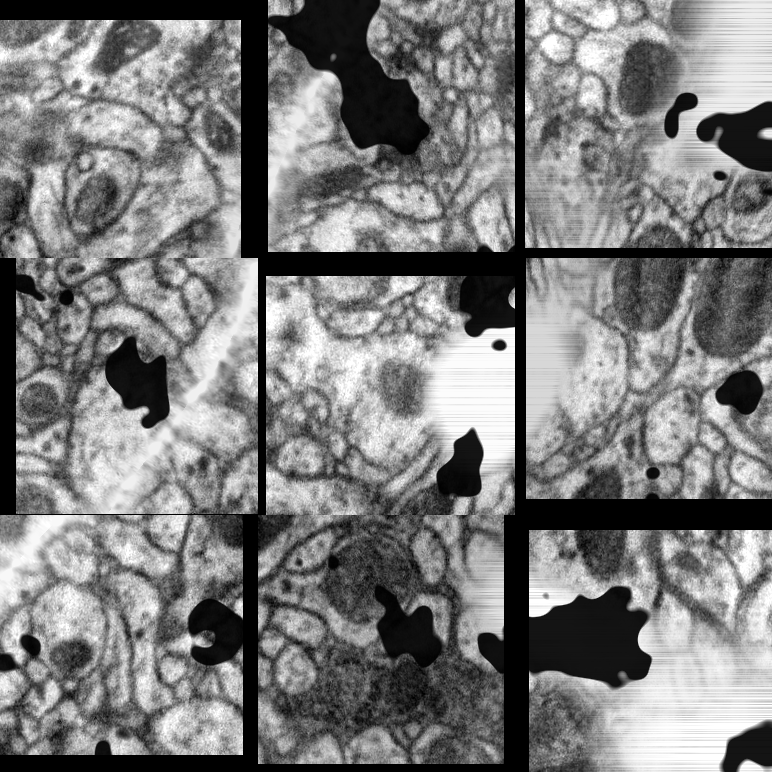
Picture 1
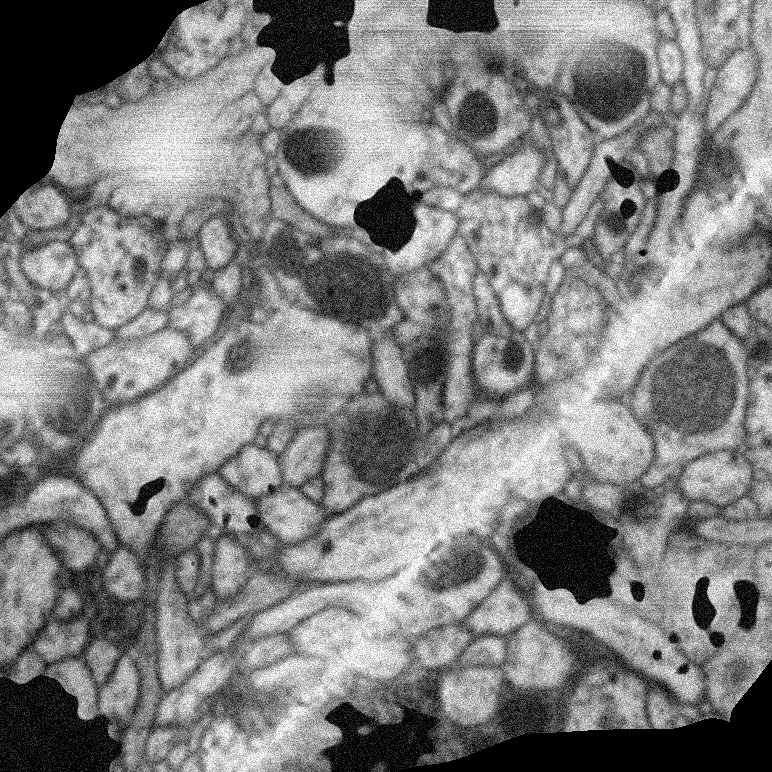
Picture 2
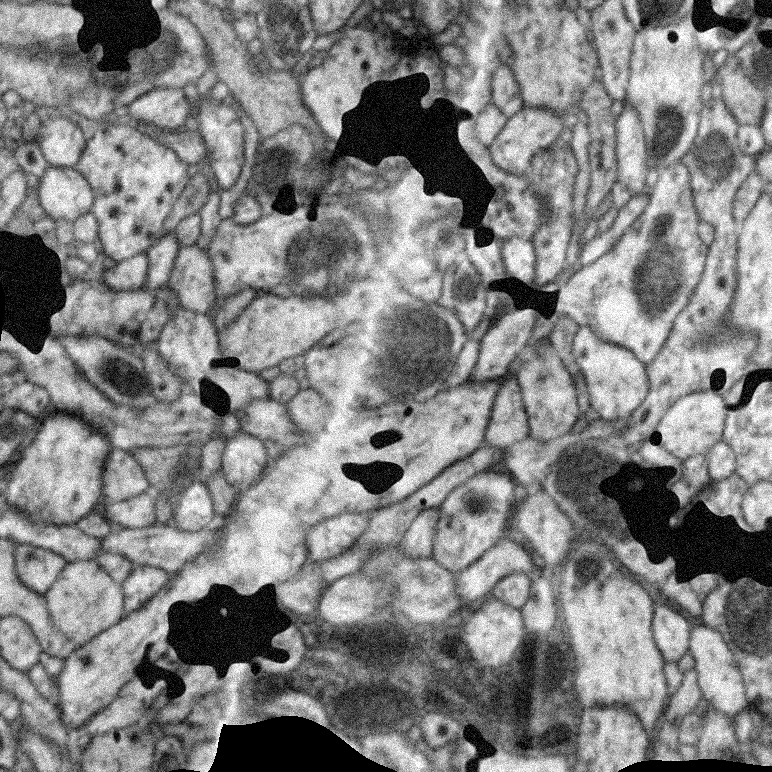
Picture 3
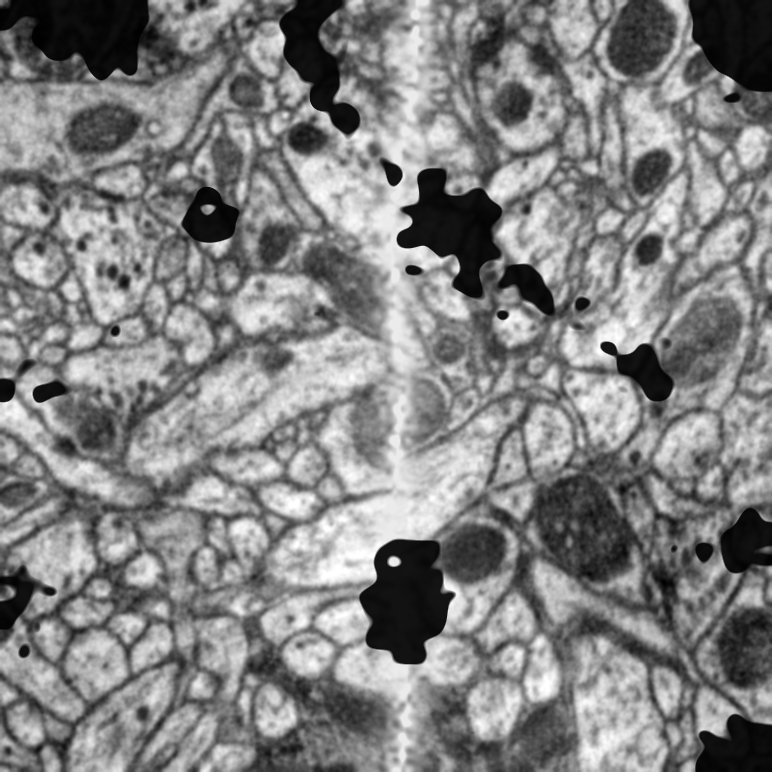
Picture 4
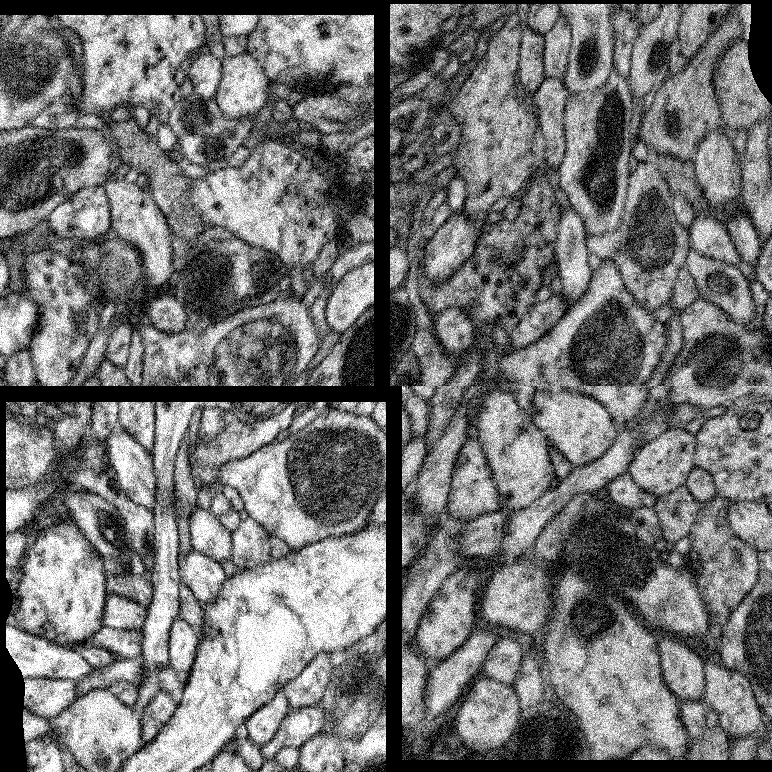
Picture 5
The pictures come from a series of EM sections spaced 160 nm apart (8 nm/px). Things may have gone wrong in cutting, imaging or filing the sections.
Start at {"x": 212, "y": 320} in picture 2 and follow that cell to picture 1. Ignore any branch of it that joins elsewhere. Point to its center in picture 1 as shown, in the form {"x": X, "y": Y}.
{"x": 138, "y": 276}

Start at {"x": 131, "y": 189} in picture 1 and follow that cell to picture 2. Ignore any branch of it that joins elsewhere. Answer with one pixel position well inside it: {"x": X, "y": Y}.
{"x": 132, "y": 200}

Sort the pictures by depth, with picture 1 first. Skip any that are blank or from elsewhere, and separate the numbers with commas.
1, 5, 3, 4, 2

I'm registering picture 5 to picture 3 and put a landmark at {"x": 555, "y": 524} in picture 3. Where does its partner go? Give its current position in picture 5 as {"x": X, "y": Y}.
{"x": 538, "y": 594}

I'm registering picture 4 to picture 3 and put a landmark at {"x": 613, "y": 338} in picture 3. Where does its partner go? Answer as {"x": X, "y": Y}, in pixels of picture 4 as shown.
{"x": 609, "y": 363}

